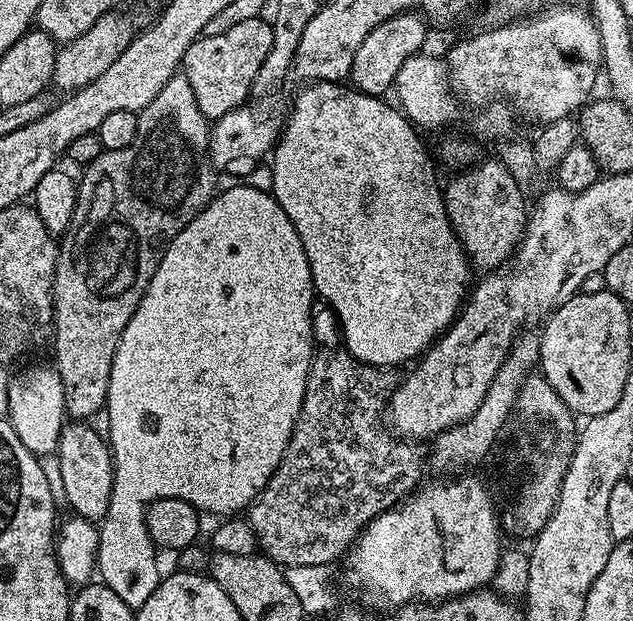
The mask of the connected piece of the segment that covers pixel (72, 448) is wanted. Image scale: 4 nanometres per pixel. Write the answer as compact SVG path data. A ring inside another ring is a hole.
M67 422L60 430L57 455L61 482L65 482L65 501L72 508L70 511L92 522L102 521L115 481L115 463L111 460L108 441L99 437L87 422Z

